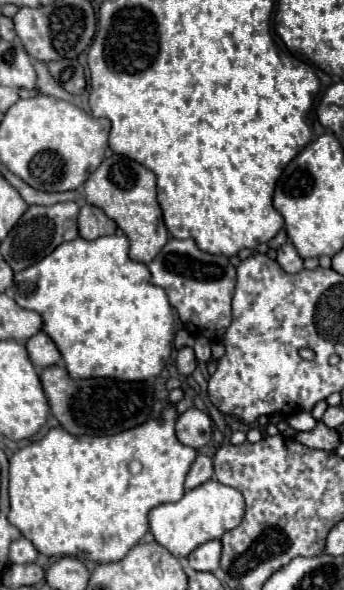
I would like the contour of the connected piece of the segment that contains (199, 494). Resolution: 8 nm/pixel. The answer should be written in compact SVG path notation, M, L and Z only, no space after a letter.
M207 480L205 484L187 490L179 502L155 506L149 512L149 522L155 540L161 546L165 546L171 554L185 558L199 544L221 538L227 530L233 530L243 520L243 514L245 514L245 500L239 490L225 486L217 480Z

